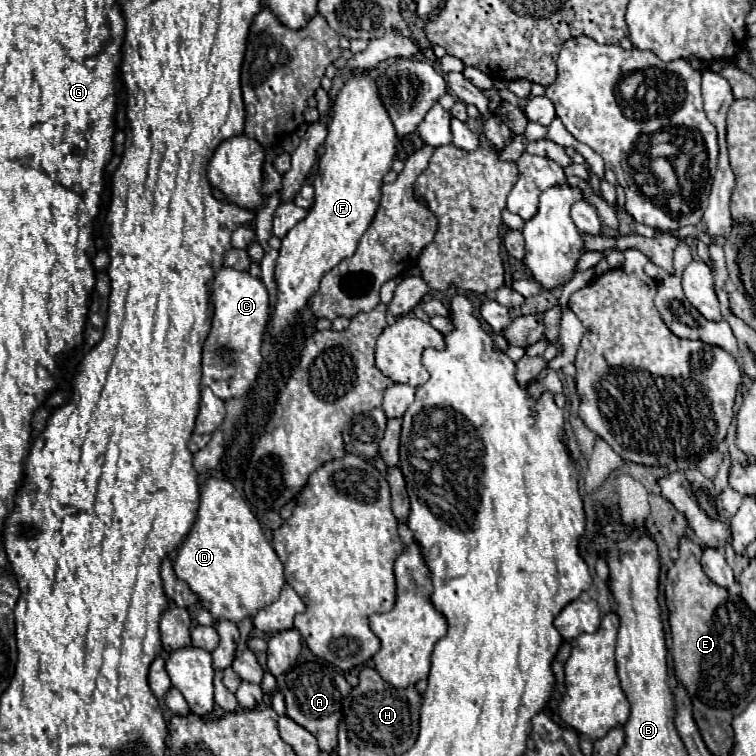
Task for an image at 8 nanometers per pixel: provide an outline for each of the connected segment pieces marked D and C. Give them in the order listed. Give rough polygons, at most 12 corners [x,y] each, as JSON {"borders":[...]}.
{"borders":[[[208,478],[174,572],[216,622],[276,602],[284,564]],[[220,268],[202,386],[240,398],[262,364],[262,280]]]}

